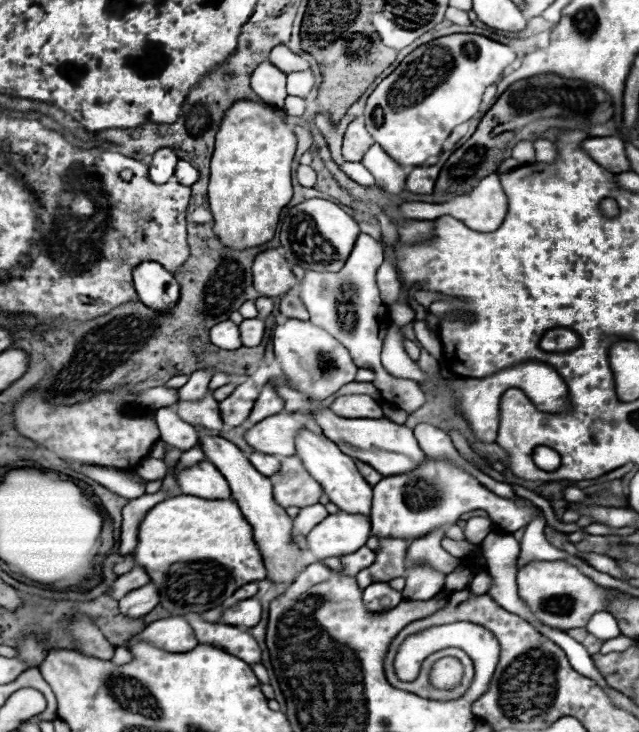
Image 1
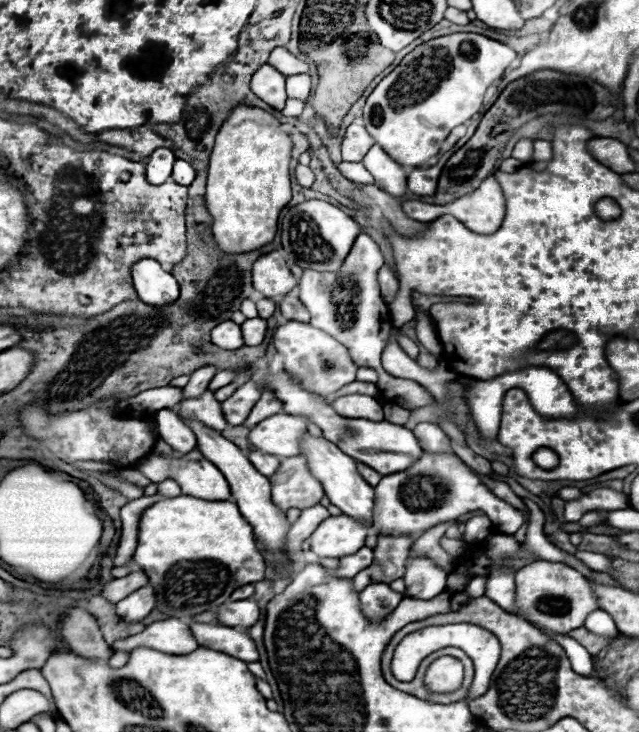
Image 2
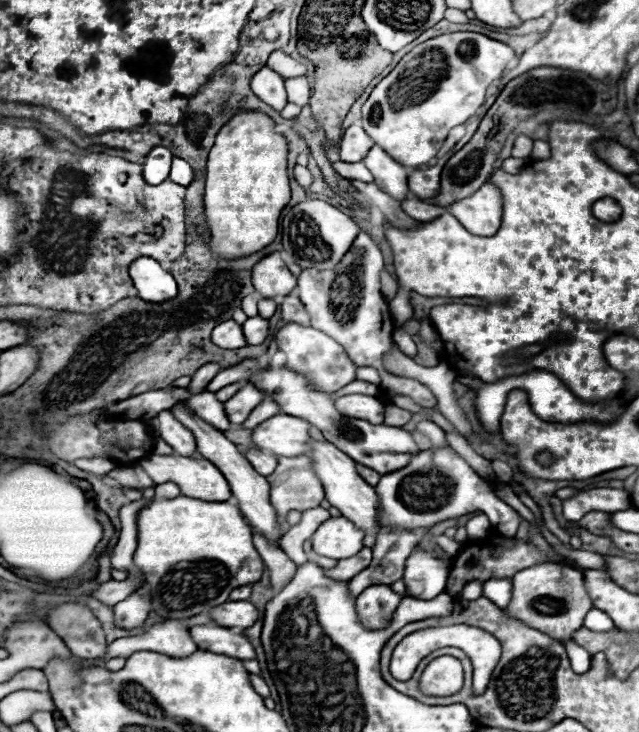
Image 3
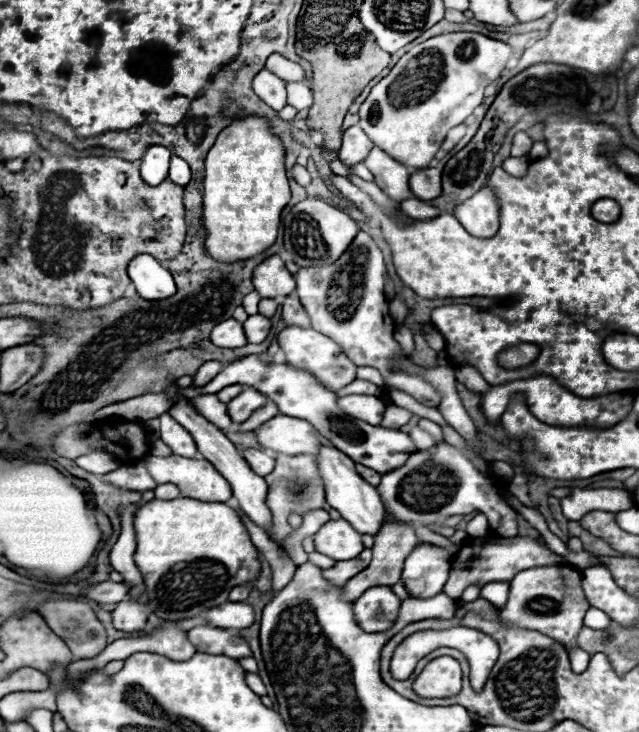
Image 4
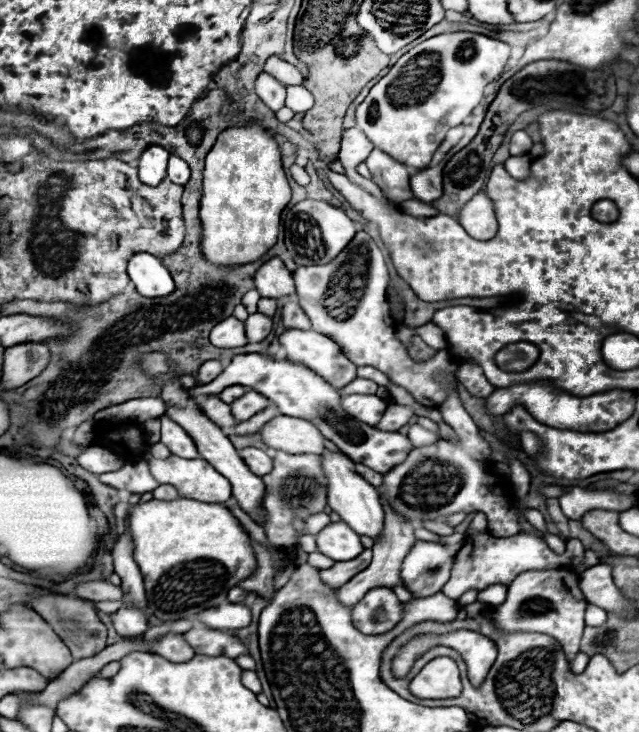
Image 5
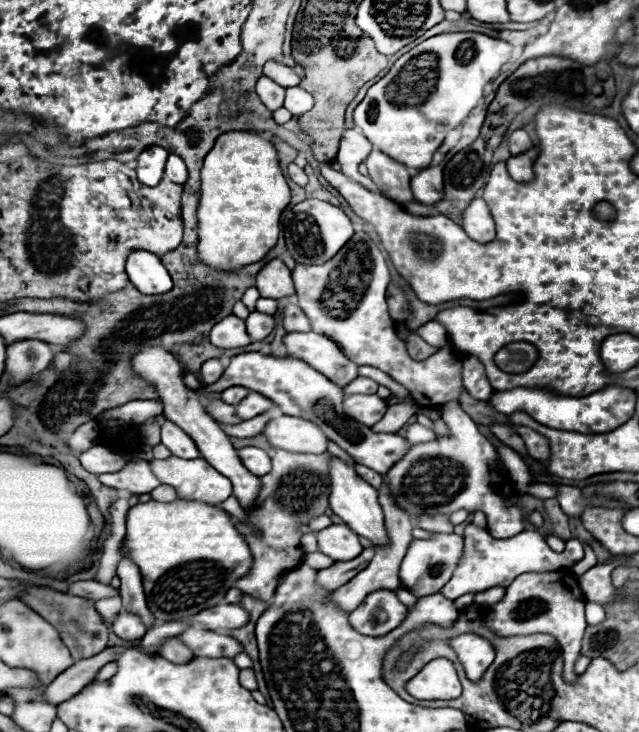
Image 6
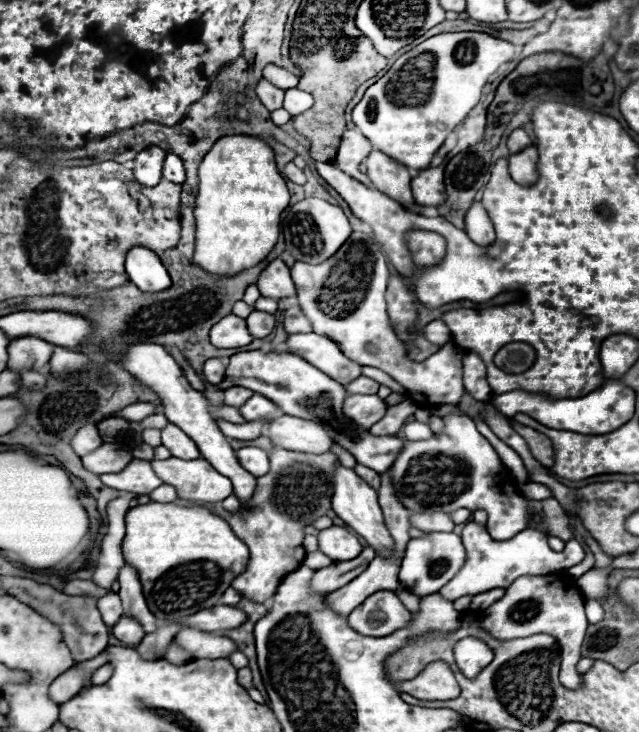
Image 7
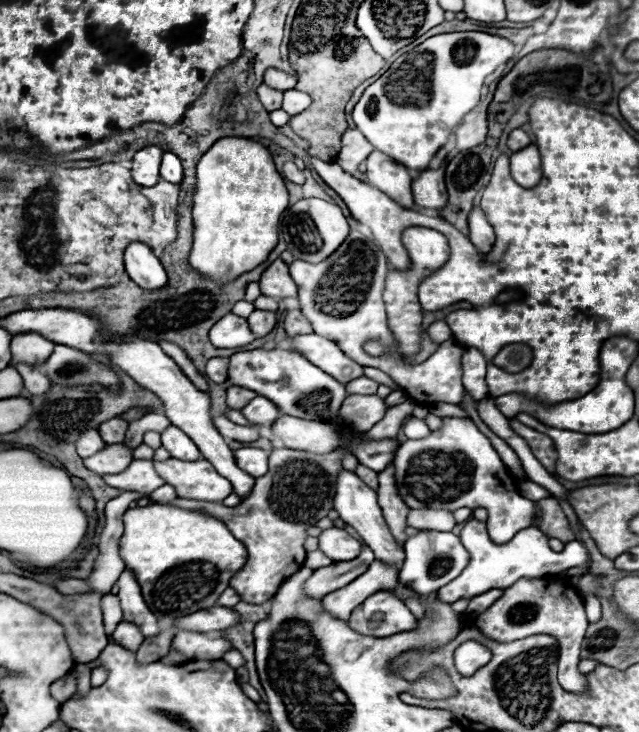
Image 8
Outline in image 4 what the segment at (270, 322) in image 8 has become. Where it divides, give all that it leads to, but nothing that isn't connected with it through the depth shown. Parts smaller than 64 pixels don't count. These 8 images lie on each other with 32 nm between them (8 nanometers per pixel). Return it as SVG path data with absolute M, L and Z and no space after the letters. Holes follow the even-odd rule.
M254 314L244 322L244 334L250 344L260 344L268 336L268 332L270 332L270 320L260 314Z

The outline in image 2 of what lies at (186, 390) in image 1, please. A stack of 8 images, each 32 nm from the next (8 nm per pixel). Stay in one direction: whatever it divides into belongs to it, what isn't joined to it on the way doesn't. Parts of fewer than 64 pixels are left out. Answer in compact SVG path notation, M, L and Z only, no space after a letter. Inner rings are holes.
M214 366L198 368L198 370L190 376L190 382L182 388L184 398L198 398L198 396L202 396L202 394L208 390L208 384L210 384L210 380L212 380L214 374L216 374L216 368L214 368Z

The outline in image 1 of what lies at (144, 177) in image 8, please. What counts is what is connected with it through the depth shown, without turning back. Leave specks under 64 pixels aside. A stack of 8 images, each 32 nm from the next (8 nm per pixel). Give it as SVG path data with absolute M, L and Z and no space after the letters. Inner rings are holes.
M162 148L154 154L154 160L150 164L150 180L154 184L164 184L174 176L176 164L178 164L178 156L174 154L174 150L170 148Z

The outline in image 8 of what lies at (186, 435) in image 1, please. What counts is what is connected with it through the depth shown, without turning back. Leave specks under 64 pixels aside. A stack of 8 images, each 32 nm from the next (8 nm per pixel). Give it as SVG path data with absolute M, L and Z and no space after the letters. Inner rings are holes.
M168 426L162 432L162 446L170 452L170 456L180 460L198 460L202 458L196 444L176 426Z

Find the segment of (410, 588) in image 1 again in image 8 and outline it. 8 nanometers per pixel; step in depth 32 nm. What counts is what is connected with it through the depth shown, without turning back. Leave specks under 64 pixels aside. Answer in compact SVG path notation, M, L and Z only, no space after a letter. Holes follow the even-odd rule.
M430 530L430 532L420 532L418 536L410 536L404 544L404 552L406 552L406 558L400 570L400 584L406 584L420 596L438 592L442 586L454 580L470 560L466 548L460 544L460 538L452 532Z

